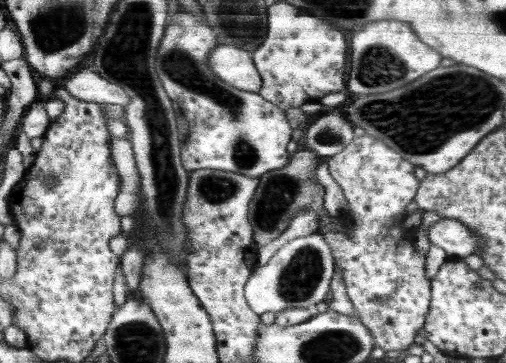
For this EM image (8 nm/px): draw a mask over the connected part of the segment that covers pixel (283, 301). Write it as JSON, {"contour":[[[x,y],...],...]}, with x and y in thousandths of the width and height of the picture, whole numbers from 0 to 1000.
{"contour":[[[617,634],[585,647],[581,661],[545,691],[526,730],[510,733],[488,771],[482,815],[498,860],[510,868],[522,860],[545,865],[573,848],[609,848],[640,829],[662,749],[660,705],[648,667],[636,645]]]}

